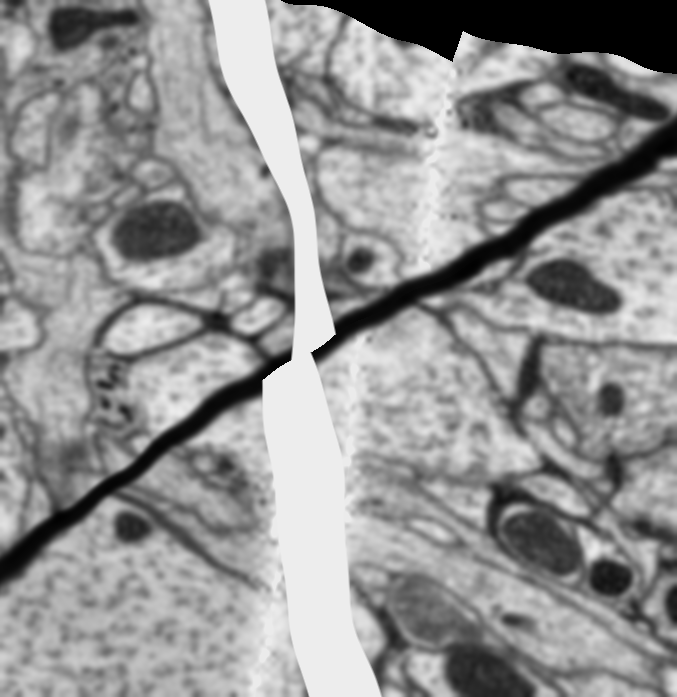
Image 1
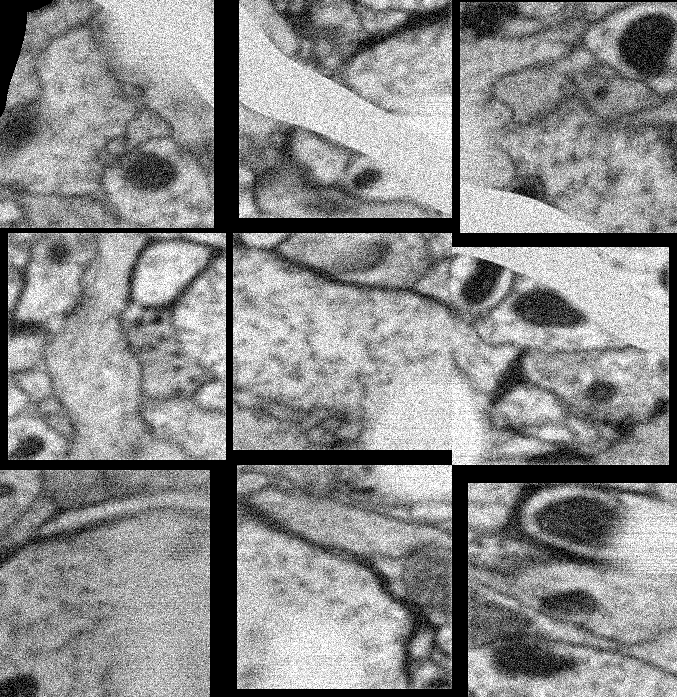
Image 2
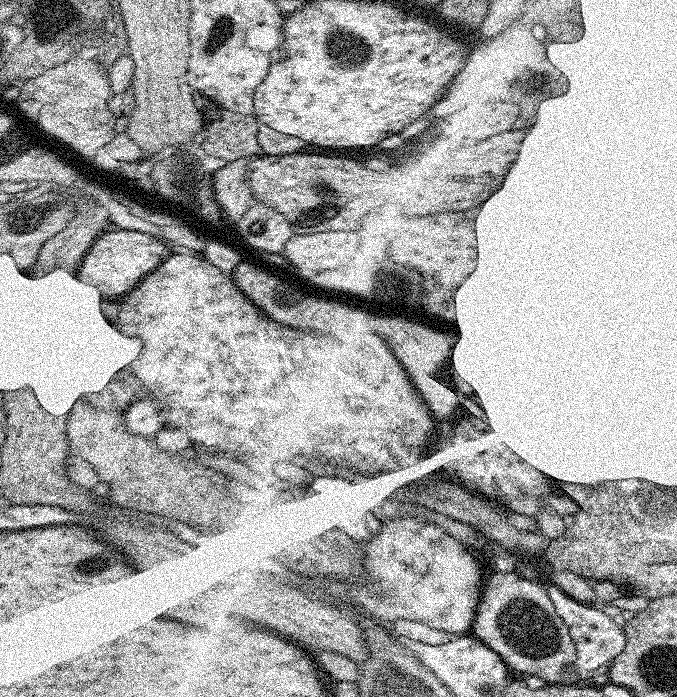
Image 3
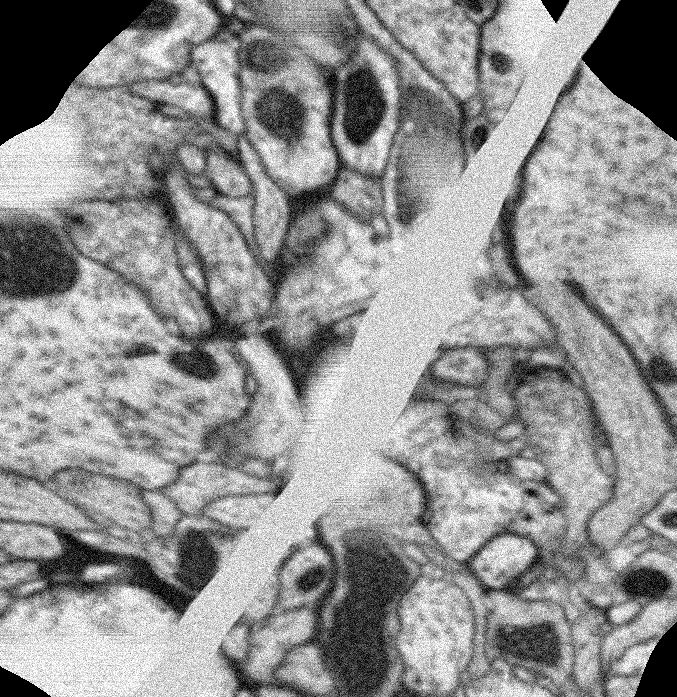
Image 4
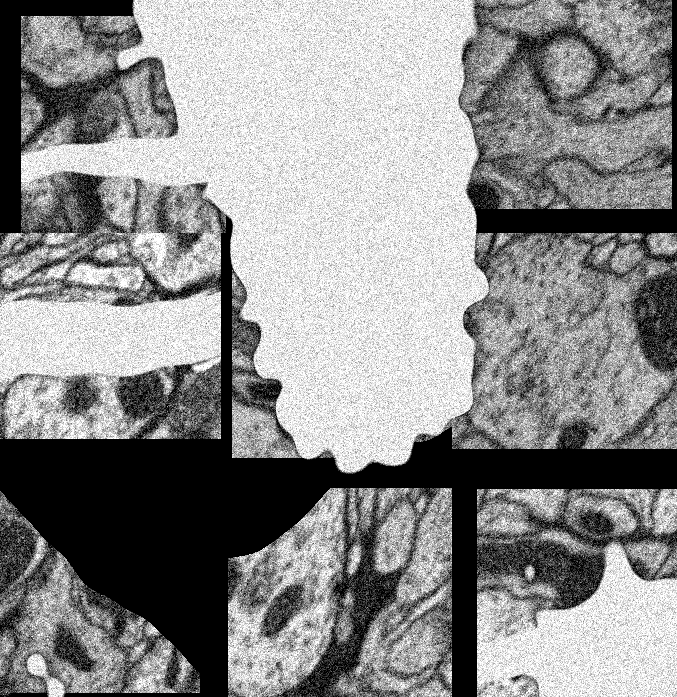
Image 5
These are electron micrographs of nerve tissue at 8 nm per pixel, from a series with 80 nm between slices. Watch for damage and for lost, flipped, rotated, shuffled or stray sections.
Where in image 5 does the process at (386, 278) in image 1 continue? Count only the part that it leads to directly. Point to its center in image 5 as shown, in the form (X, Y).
(604, 519)

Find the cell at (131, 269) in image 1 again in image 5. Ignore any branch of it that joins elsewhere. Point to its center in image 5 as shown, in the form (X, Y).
(489, 632)

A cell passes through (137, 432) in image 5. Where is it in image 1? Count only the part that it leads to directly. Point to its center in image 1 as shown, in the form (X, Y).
(538, 536)

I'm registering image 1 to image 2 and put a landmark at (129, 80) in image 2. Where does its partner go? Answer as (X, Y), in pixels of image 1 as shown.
(141, 120)

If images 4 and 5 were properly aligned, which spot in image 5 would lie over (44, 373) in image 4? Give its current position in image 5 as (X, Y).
(569, 309)

